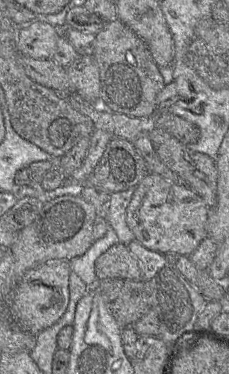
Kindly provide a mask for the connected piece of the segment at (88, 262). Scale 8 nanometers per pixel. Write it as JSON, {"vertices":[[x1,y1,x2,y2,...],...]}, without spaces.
{"vertices":[[109,226,106,234,102,238,95,240,84,254,69,261,71,271,75,272,87,286,96,285,98,279,95,273,95,261,117,242,117,234]]}

